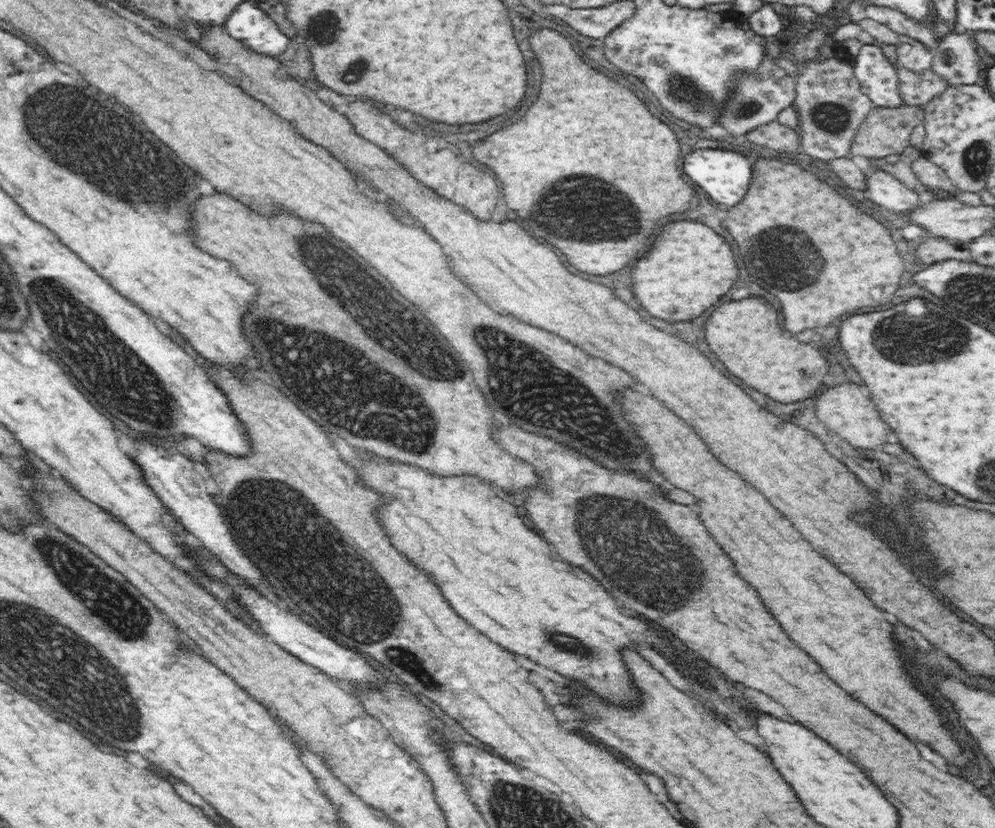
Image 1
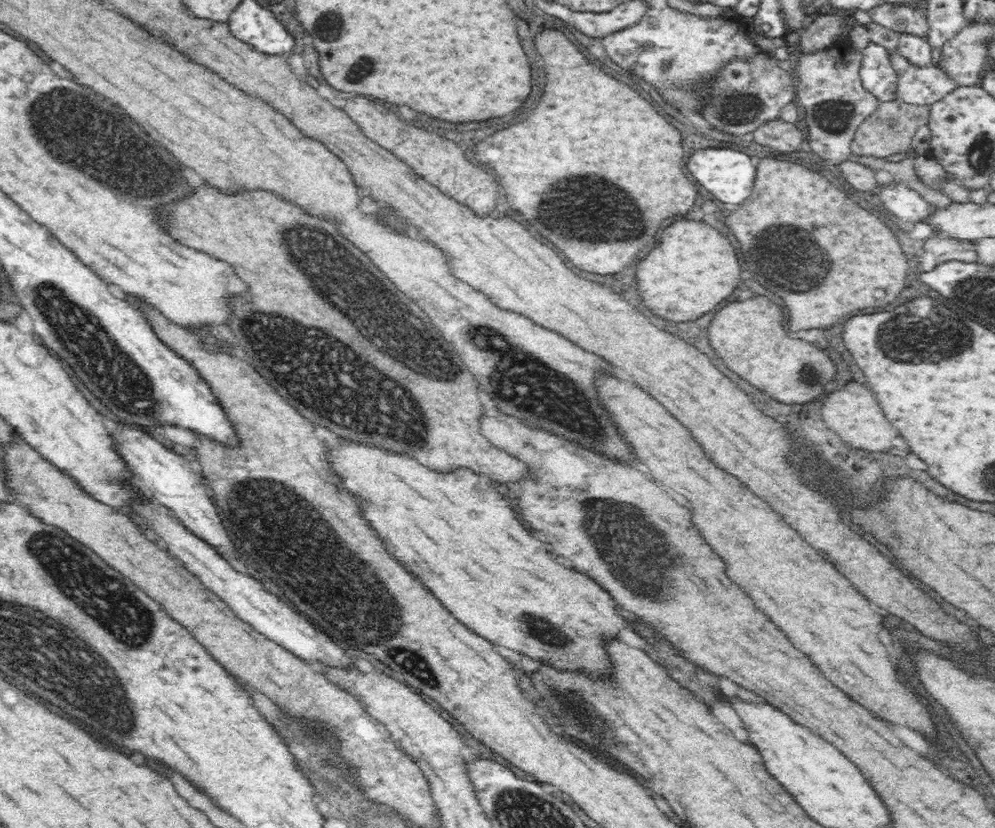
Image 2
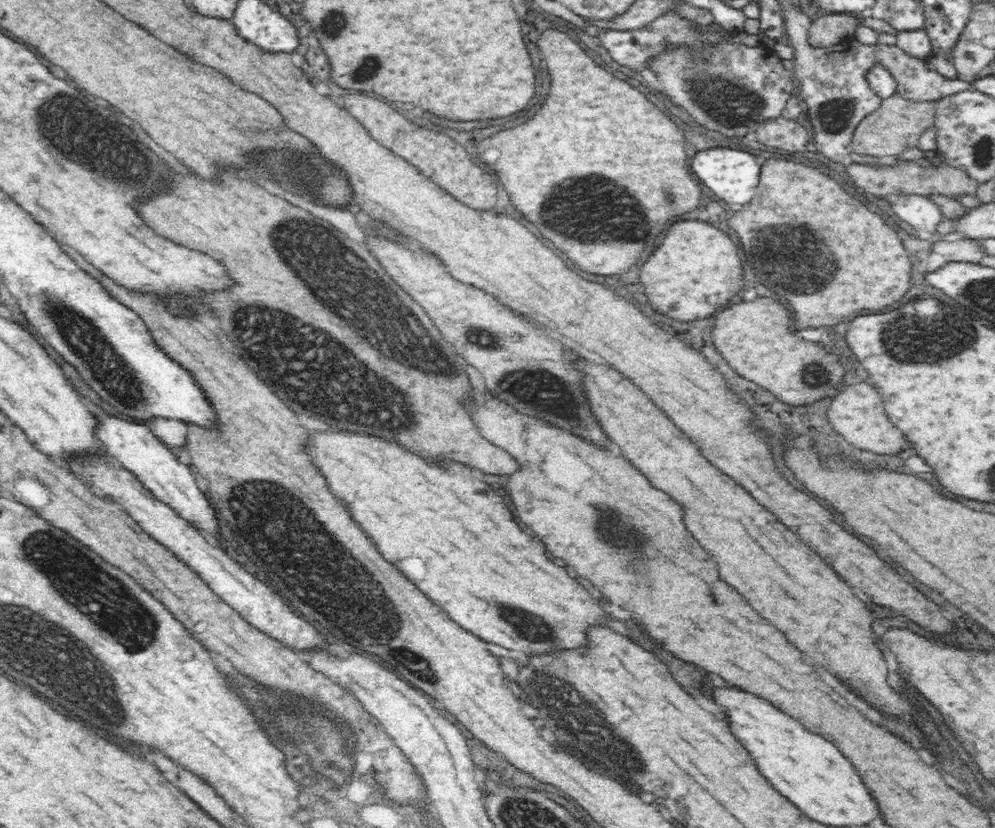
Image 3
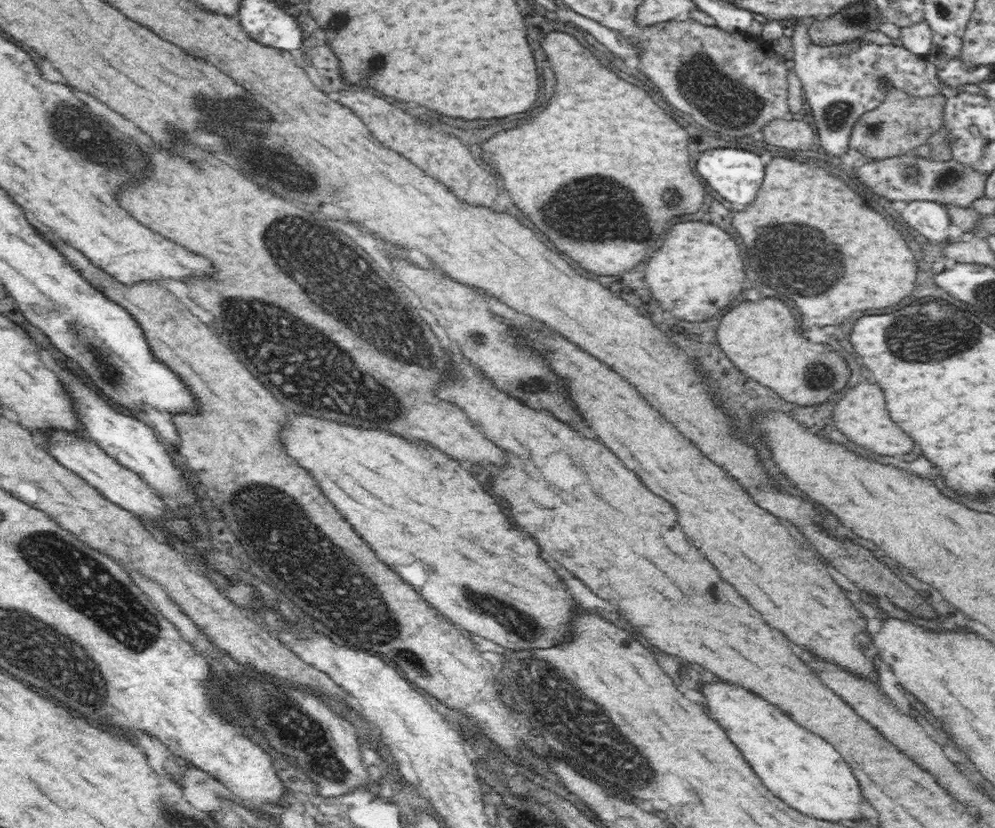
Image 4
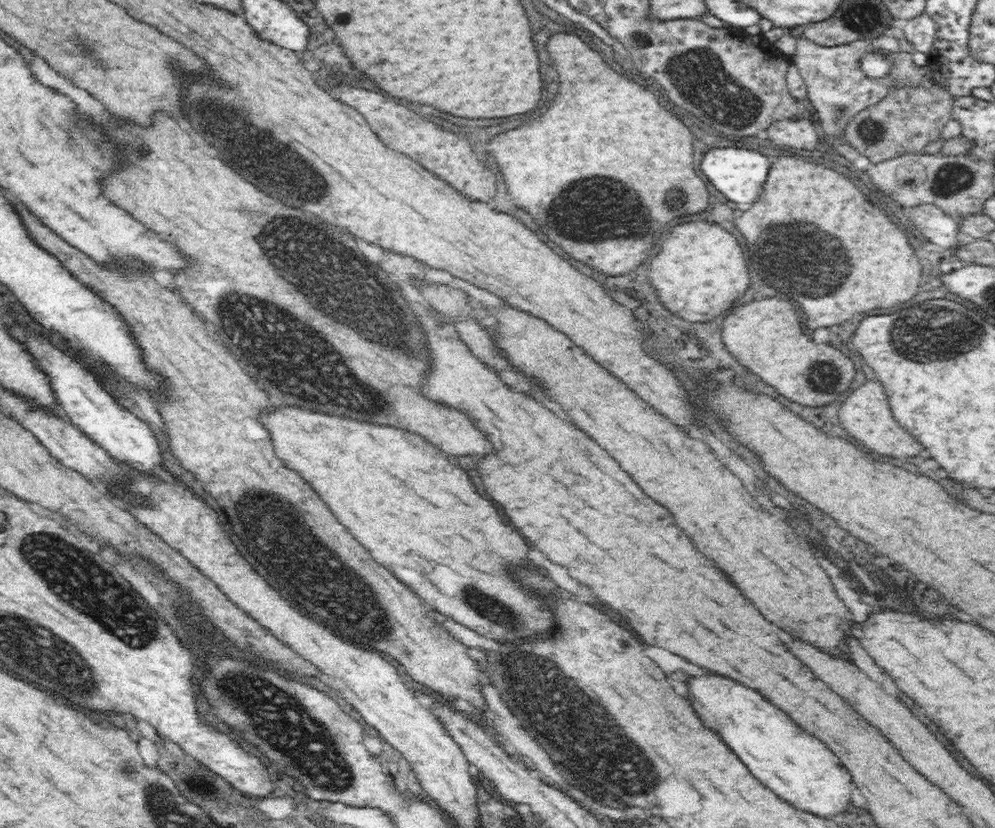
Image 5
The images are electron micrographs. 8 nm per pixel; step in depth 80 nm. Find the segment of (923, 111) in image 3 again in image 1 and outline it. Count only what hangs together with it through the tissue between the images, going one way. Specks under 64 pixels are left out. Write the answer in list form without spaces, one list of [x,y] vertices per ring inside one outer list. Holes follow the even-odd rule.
[[[906,103],[895,107],[874,106],[870,114],[864,119],[859,131],[856,132],[851,152],[856,156],[864,156],[876,160],[885,156],[892,156],[908,148],[912,130],[924,120],[924,107],[907,105]]]

